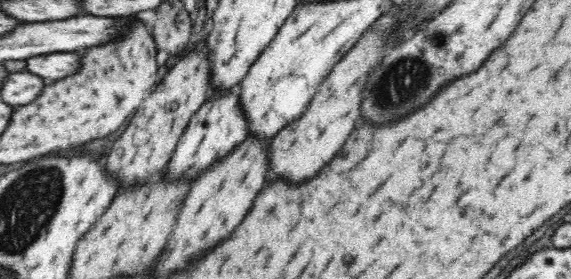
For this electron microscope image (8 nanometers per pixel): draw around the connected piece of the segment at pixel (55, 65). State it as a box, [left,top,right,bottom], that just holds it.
[26,52,81,78]

